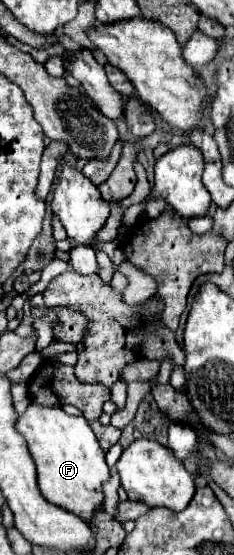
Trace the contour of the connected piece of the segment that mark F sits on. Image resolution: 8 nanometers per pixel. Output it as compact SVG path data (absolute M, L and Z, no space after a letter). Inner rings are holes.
M30 404L22 418L18 418L16 428L26 438L28 450L36 462L42 496L82 520L92 522L96 510L104 504L102 486L110 480L110 468L88 422L82 416L68 416L62 408Z

